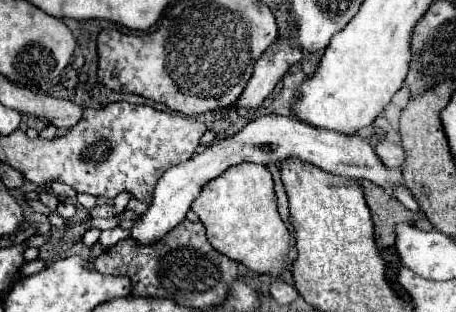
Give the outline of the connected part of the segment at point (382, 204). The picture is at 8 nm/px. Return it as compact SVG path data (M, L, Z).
M362 180L360 182L364 190L366 204L370 208L372 220L374 220L374 234L376 234L376 246L378 248L388 248L394 244L394 226L400 222L418 226L420 230L432 230L434 226L422 212L412 212L404 208L388 190L376 186L374 182Z

